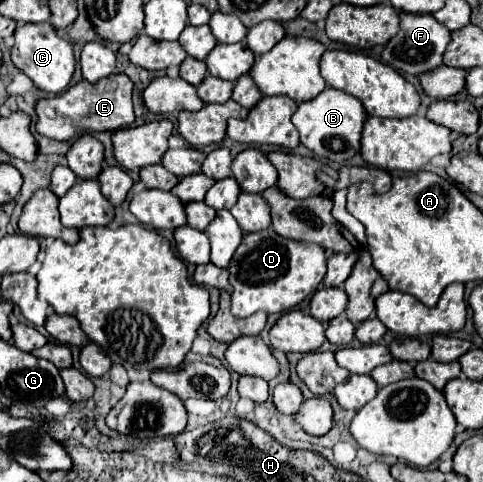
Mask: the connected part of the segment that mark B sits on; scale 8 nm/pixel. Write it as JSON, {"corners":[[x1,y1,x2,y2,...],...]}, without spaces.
{"corners":[[332,87,324,89,324,93,316,97,316,101,306,101,304,105,298,105,298,111,292,117,292,123,300,133,300,143,306,145,316,157,330,159,336,163,352,159,356,153,360,153,364,121,366,121,364,105,360,105,356,97]]}

